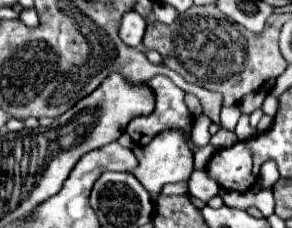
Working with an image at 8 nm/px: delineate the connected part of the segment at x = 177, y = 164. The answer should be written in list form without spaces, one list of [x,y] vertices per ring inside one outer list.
[[[167,130],[159,134],[159,138],[151,140],[147,146],[133,146],[133,154],[139,160],[137,168],[133,170],[133,176],[143,184],[143,188],[151,196],[159,196],[165,184],[187,180],[193,172],[193,152],[187,150],[187,140],[177,130]]]

